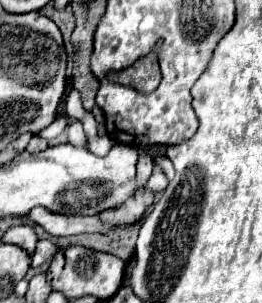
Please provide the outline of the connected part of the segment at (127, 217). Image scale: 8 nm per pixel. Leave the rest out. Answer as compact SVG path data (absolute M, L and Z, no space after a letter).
M141 187L137 189L137 193L133 193L133 197L125 205L119 205L117 209L101 211L101 219L105 223L115 223L115 225L135 223L153 203L155 203L155 195L149 189Z

